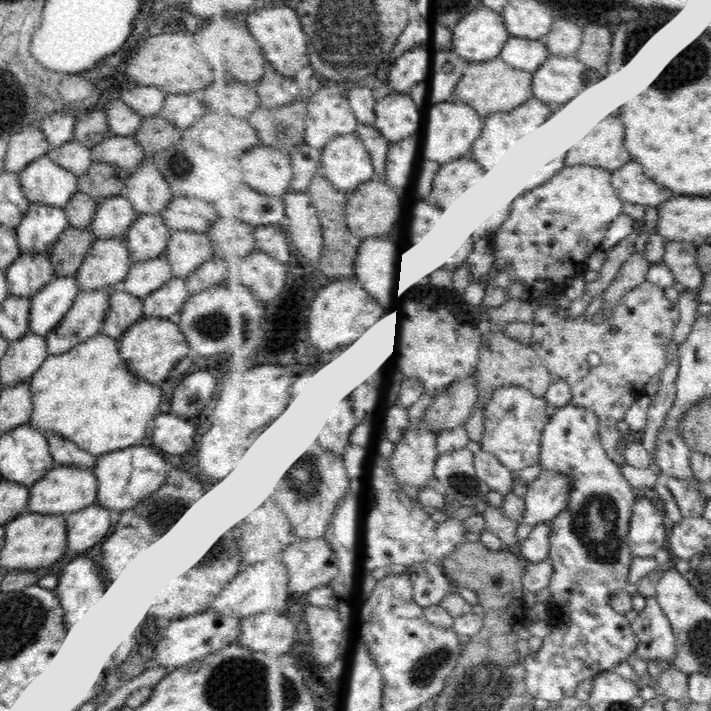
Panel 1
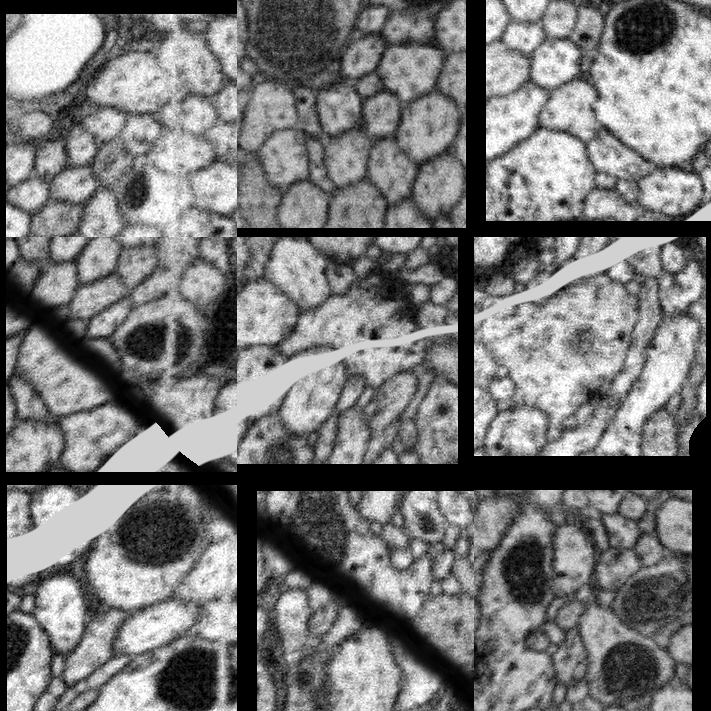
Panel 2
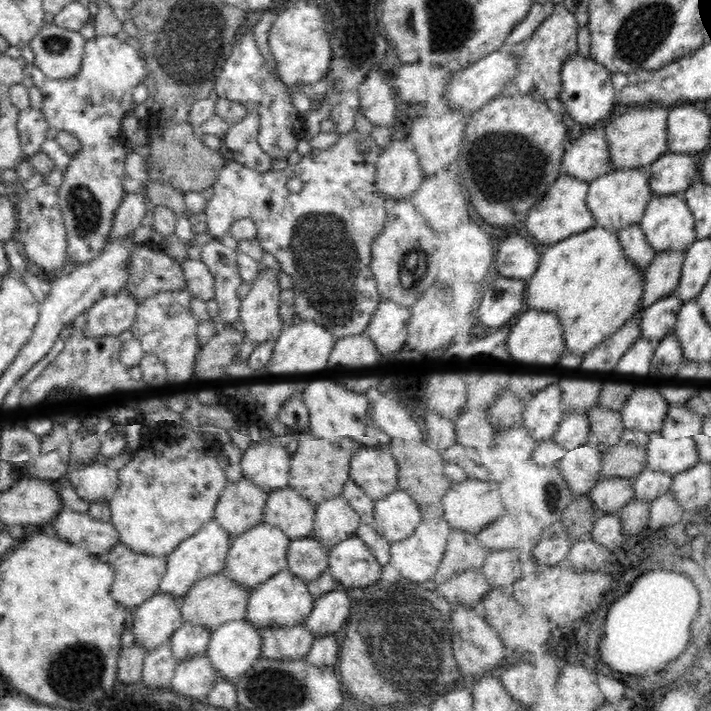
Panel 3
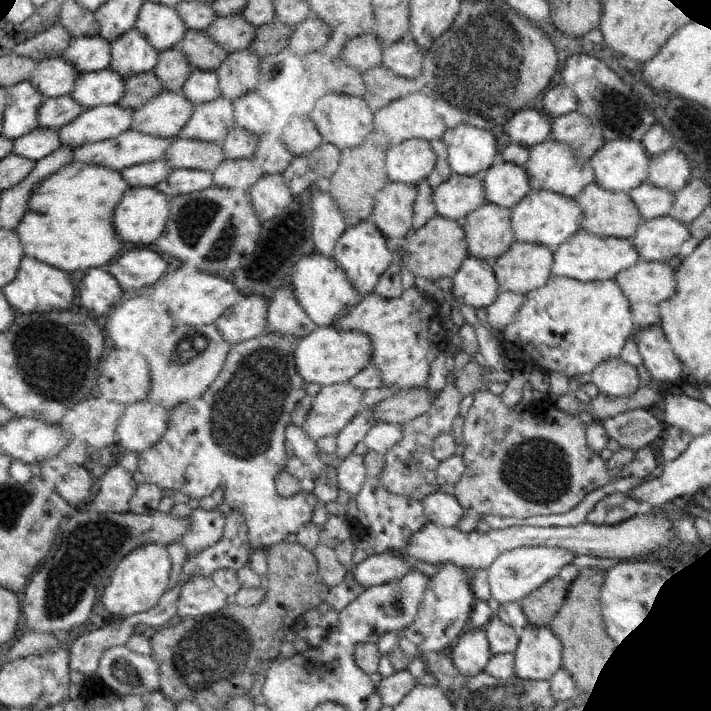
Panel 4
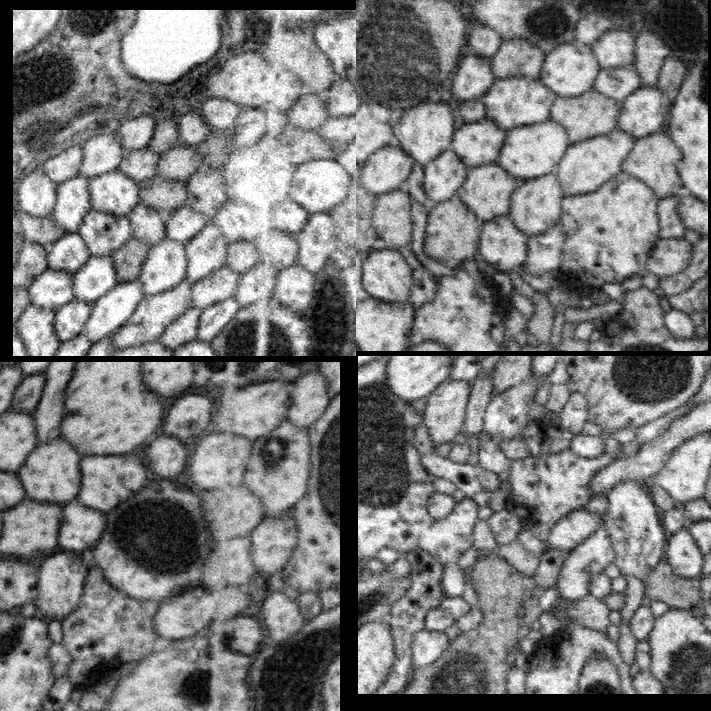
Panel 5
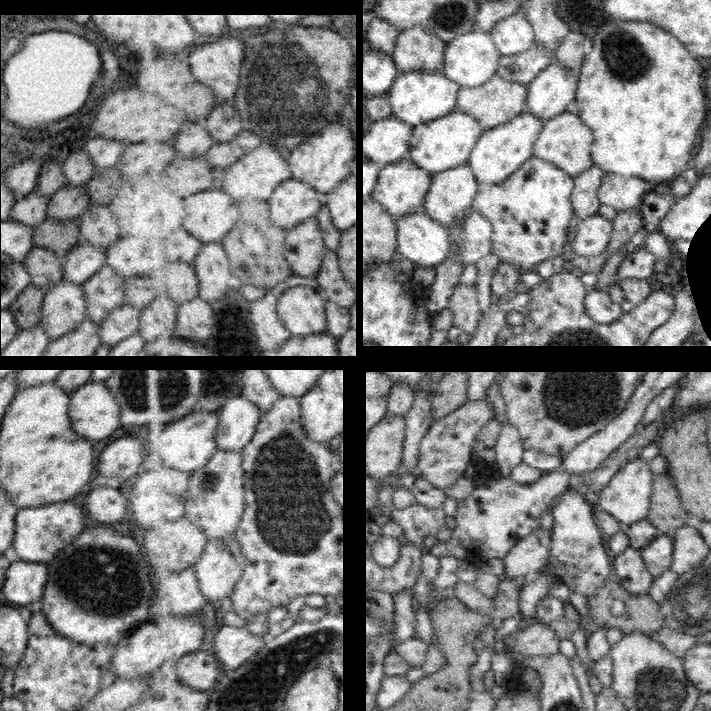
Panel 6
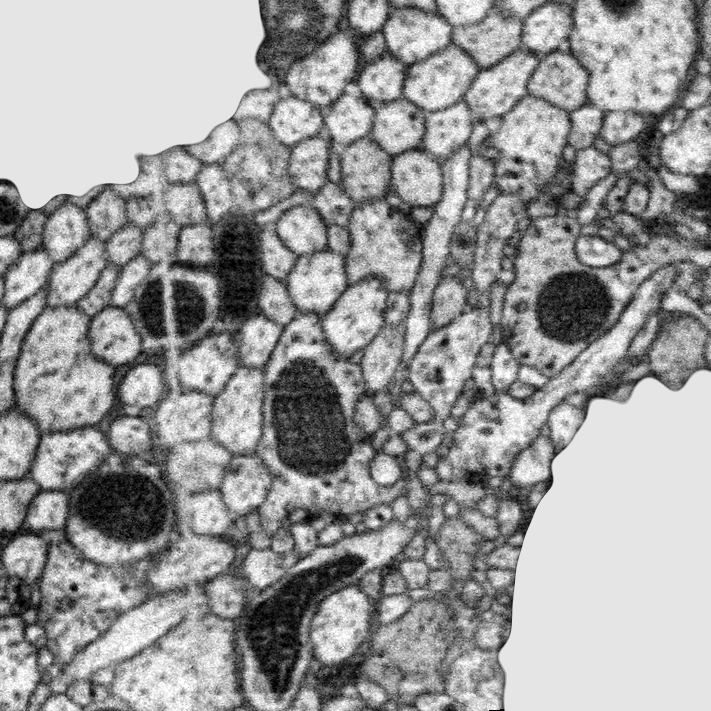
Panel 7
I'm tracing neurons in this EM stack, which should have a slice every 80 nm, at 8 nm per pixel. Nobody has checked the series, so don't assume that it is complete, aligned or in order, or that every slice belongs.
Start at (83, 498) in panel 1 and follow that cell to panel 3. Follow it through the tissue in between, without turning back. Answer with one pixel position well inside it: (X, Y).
(616, 200)

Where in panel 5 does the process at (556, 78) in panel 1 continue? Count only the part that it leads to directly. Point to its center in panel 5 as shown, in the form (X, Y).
(644, 114)

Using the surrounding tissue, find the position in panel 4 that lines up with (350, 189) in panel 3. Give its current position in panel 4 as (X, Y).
(181, 447)

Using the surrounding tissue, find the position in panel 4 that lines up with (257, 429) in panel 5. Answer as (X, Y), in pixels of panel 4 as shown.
(194, 314)

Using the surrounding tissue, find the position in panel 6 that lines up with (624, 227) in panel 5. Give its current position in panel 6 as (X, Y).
(538, 216)

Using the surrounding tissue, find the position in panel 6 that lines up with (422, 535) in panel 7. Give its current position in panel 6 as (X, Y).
(424, 616)

